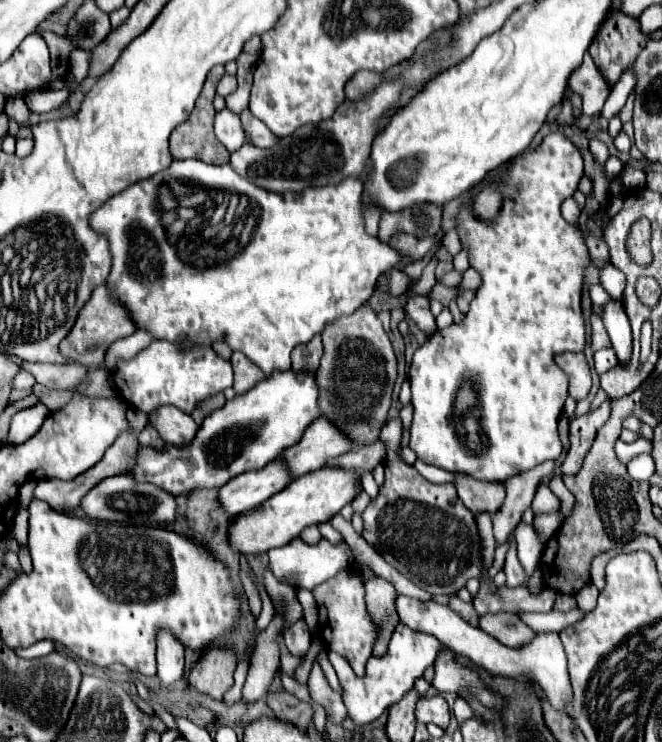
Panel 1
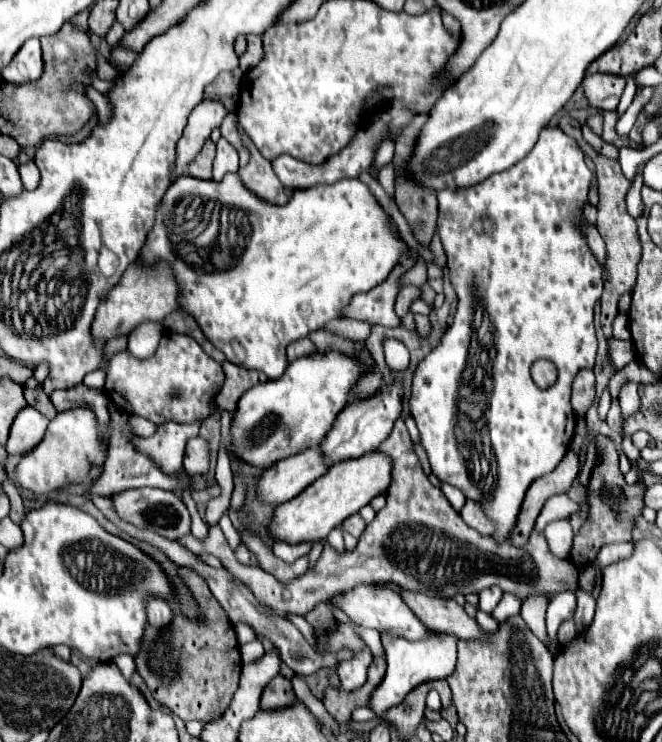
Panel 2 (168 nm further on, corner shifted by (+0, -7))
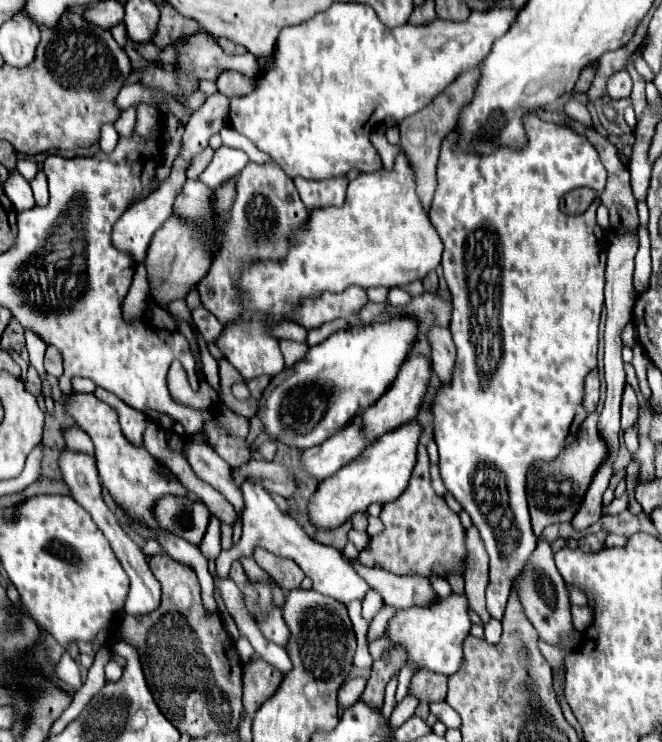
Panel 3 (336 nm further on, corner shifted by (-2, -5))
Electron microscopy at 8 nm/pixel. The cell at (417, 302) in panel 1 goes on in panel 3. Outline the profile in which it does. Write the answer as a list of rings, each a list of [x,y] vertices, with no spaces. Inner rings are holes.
[[[432,325],[428,331],[428,341],[432,347],[432,365],[440,377],[440,381],[448,381],[452,375],[452,363],[456,357],[456,347],[452,343],[452,335],[448,329],[440,325]]]

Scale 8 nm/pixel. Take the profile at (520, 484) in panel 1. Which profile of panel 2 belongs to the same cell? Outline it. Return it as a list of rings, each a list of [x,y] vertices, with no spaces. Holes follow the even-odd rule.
[[[568,451],[564,455],[564,459],[560,461],[560,465],[552,473],[542,475],[542,477],[532,481],[532,485],[526,491],[526,499],[522,503],[520,515],[518,515],[518,523],[516,523],[516,527],[510,535],[512,545],[516,545],[516,547],[526,545],[526,541],[528,541],[532,529],[534,529],[536,517],[540,515],[544,503],[552,495],[568,493],[576,475],[578,475],[578,471],[580,471],[580,455],[574,453],[574,451]]]

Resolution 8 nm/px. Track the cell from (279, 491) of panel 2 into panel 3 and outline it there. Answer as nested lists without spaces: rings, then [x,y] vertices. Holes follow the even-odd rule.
[[[358,423],[350,425],[332,435],[330,439],[326,439],[322,445],[302,451],[300,465],[306,469],[308,475],[322,481],[334,475],[346,463],[350,463],[366,447],[366,439],[364,433],[360,431],[360,425]]]

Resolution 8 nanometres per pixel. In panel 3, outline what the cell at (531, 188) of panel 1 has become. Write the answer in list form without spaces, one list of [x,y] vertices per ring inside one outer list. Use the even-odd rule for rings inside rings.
[[[528,115],[524,119],[526,133],[528,133],[528,145],[522,151],[512,151],[512,149],[498,149],[492,155],[468,155],[456,147],[458,131],[452,131],[446,141],[442,143],[440,151],[440,161],[438,161],[438,189],[434,193],[432,209],[430,209],[430,221],[434,229],[438,231],[442,243],[444,243],[444,255],[442,255],[442,267],[444,267],[444,277],[448,283],[448,289],[452,293],[452,321],[450,321],[450,331],[452,339],[456,343],[456,363],[452,369],[452,379],[448,383],[442,383],[434,403],[432,403],[432,417],[434,417],[434,441],[438,445],[440,453],[440,475],[446,485],[446,489],[456,497],[456,501],[470,513],[474,525],[478,527],[486,551],[490,555],[490,583],[486,589],[486,607],[488,613],[496,619],[502,619],[506,601],[510,595],[512,579],[528,559],[528,555],[536,549],[536,537],[532,535],[530,527],[530,515],[528,515],[528,503],[526,503],[526,473],[536,461],[546,461],[552,463],[560,455],[560,451],[566,447],[566,437],[575,435],[576,430],[588,416],[582,405],[582,395],[584,395],[584,377],[588,371],[596,369],[596,351],[598,351],[598,321],[600,321],[600,311],[604,305],[604,267],[607,261],[608,239],[604,231],[596,223],[596,207],[600,205],[600,197],[592,201],[586,213],[568,217],[560,211],[558,201],[564,193],[576,189],[576,187],[590,187],[598,195],[606,187],[606,169],[600,163],[596,149],[588,139],[582,135],[574,133],[568,127],[556,125],[556,123],[546,123],[538,119],[536,115]]]

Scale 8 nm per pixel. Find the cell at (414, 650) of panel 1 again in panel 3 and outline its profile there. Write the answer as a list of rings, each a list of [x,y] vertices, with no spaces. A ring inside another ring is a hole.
[[[452,595],[448,599],[440,599],[436,607],[414,607],[412,611],[396,611],[396,615],[388,621],[386,633],[392,645],[400,645],[408,659],[408,665],[416,665],[416,671],[434,671],[440,675],[454,675],[460,667],[462,659],[462,641],[464,635],[470,633],[470,617],[468,617],[468,599],[464,595]]]

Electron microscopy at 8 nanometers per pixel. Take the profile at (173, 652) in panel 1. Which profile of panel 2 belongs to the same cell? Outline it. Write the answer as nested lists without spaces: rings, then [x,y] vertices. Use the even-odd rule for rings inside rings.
[[[148,597],[146,601],[148,623],[154,627],[166,627],[172,621],[172,607],[162,597]]]

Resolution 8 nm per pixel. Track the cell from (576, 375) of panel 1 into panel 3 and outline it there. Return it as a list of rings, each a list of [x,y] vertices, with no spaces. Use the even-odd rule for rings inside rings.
[[[590,371],[586,375],[586,381],[584,381],[584,409],[586,413],[594,413],[596,411],[596,405],[598,405],[598,393],[600,393],[600,381],[598,381],[598,371]]]

